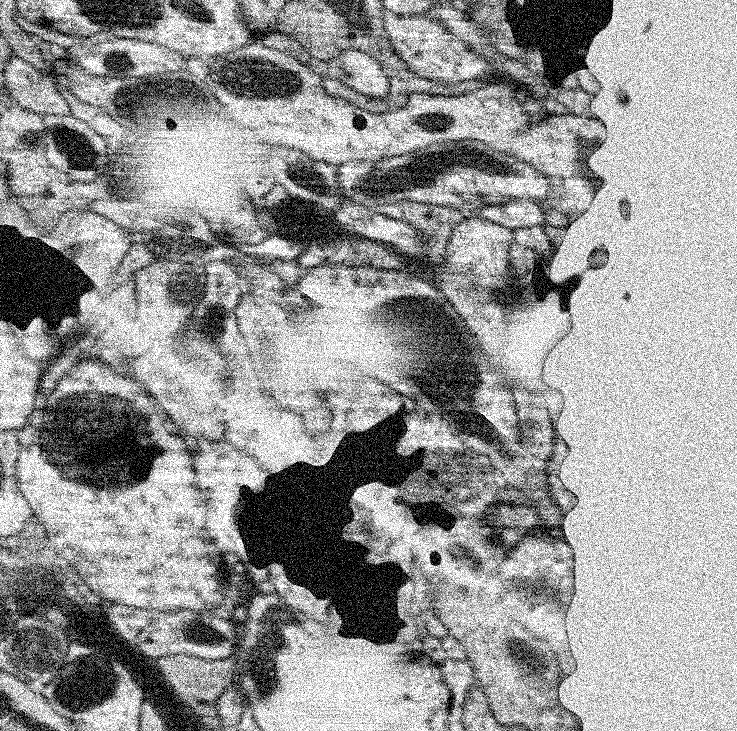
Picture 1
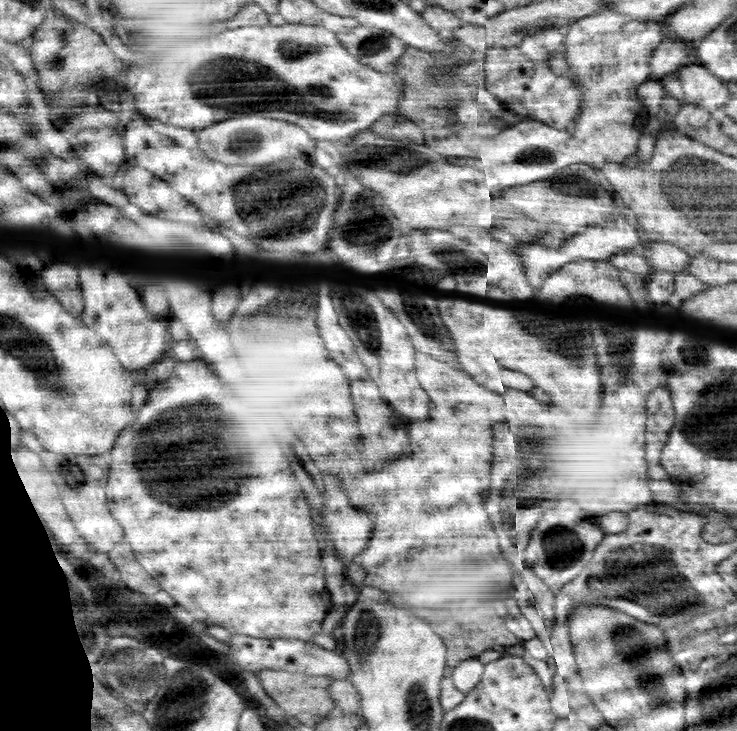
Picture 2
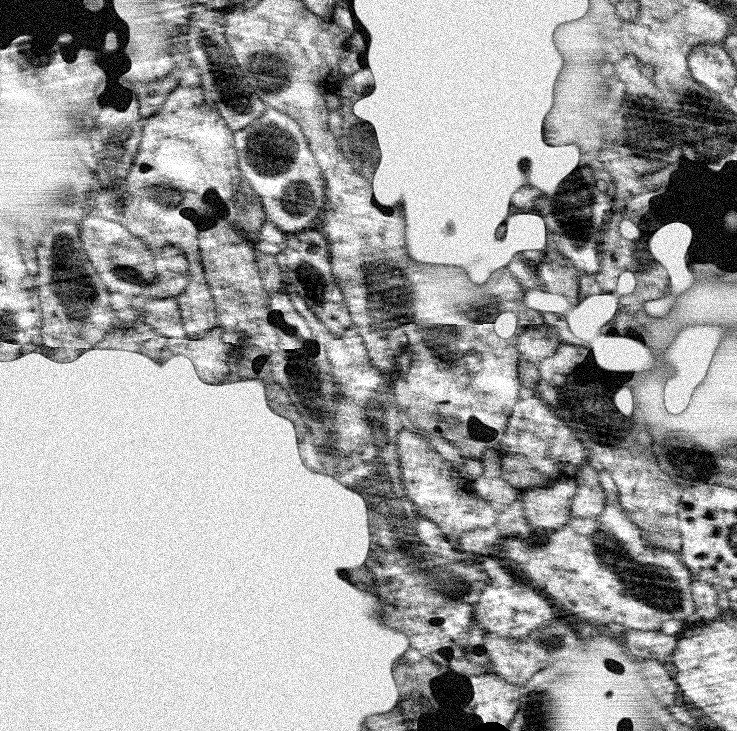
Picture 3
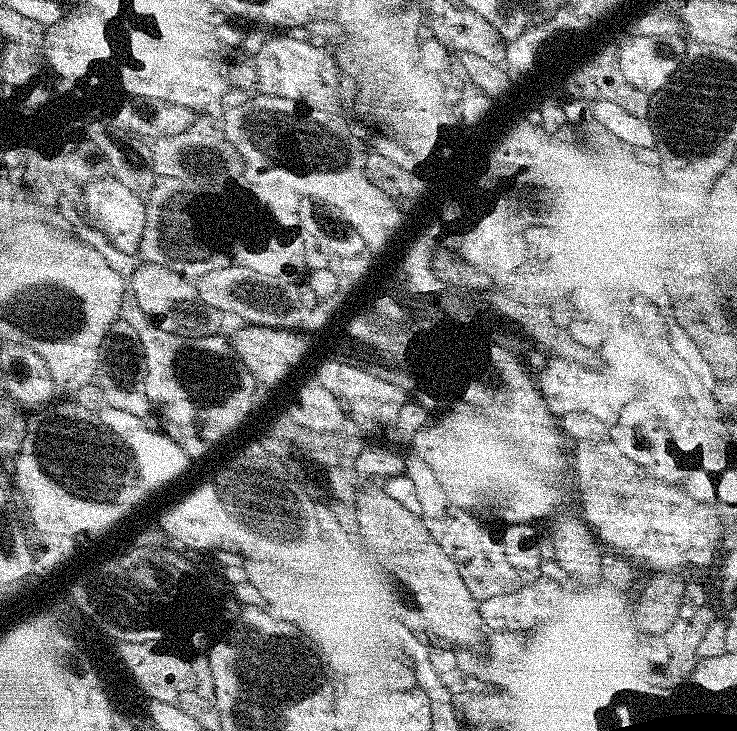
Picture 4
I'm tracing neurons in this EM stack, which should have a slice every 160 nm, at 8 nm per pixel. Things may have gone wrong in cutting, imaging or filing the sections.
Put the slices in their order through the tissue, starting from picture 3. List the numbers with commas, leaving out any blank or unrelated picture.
3, 4, 1, 2

